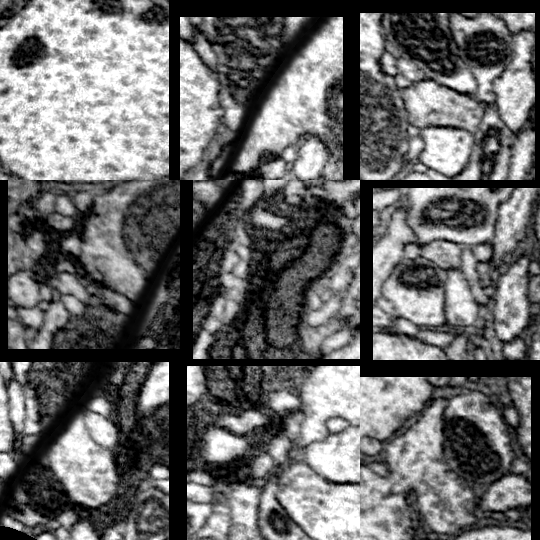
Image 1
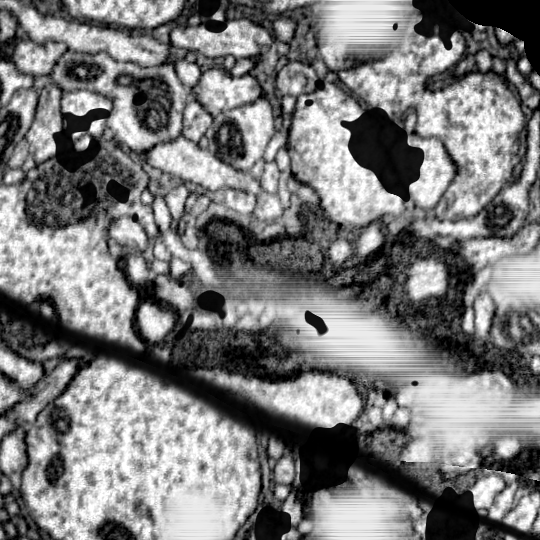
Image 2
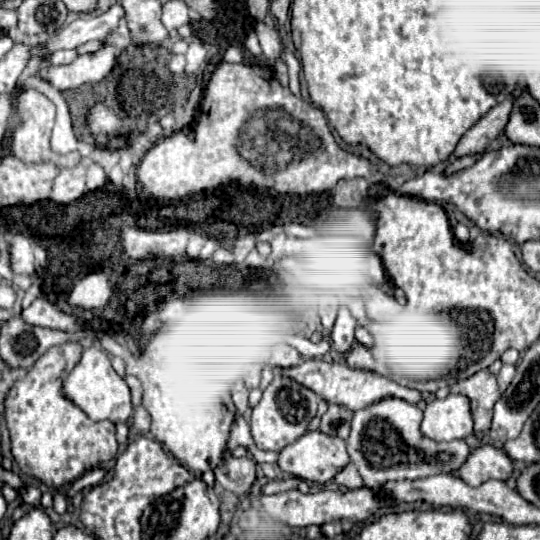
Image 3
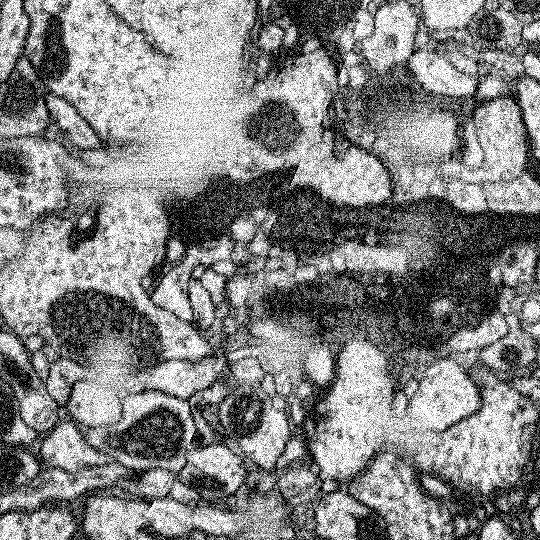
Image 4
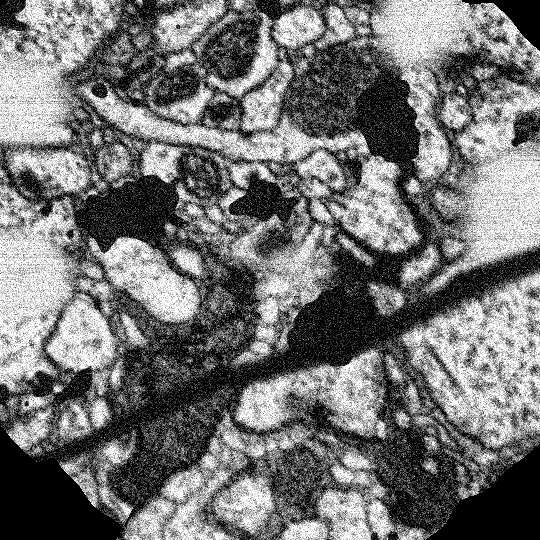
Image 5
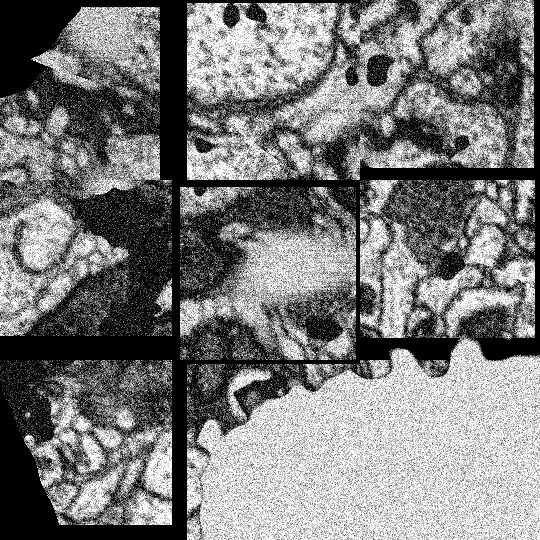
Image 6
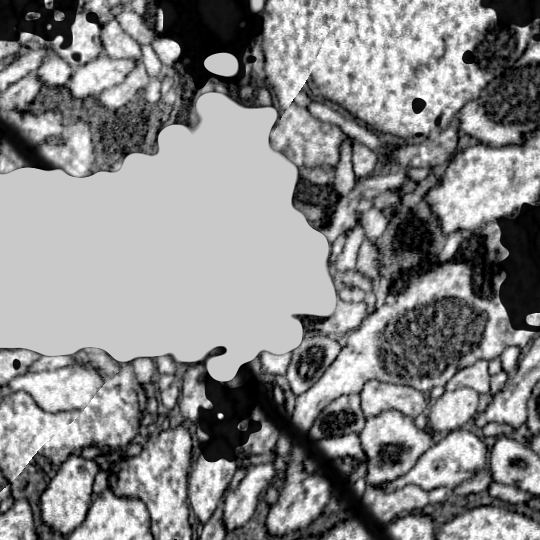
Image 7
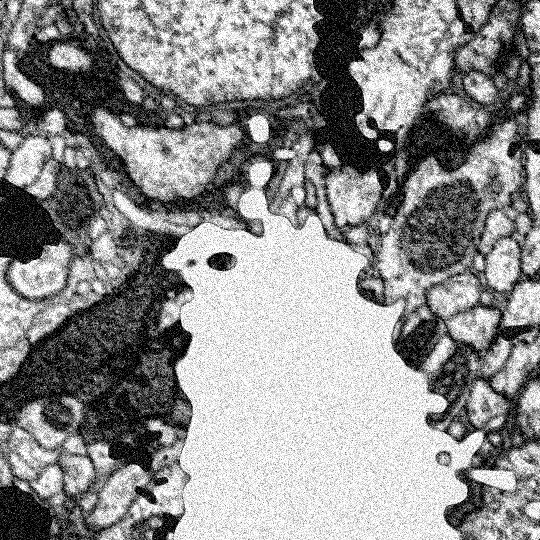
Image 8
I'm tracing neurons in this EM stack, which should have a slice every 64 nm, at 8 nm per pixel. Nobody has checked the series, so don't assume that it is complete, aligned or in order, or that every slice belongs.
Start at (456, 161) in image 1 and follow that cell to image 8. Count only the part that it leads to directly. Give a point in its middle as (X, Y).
(503, 270)

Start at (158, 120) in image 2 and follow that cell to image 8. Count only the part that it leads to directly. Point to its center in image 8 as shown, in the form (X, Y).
(477, 326)

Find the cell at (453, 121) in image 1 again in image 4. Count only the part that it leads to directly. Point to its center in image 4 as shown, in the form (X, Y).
(63, 373)

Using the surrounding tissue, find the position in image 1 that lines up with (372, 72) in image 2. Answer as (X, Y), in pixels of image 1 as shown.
(433, 440)

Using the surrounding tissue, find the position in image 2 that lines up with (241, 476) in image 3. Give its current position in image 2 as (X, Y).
(292, 76)

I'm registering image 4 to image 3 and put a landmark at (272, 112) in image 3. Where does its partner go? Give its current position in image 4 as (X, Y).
(273, 99)

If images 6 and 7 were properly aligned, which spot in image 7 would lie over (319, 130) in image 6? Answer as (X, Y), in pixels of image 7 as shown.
(396, 182)

